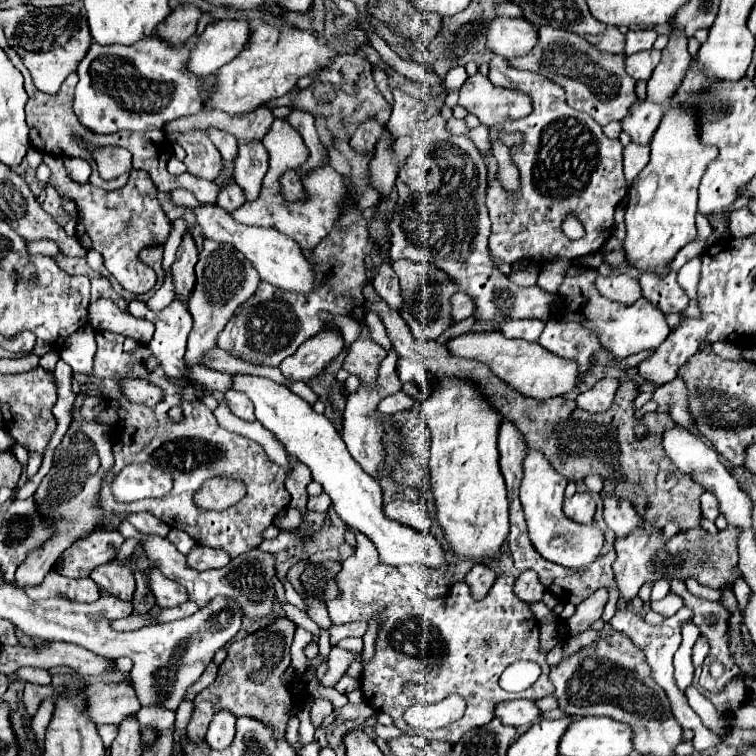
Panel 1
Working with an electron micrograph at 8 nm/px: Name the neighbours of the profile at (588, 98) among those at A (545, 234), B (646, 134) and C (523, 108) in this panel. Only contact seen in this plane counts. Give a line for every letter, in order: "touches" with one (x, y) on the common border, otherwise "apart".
A: touches (557, 85)
B: touches (627, 112)
C: apart

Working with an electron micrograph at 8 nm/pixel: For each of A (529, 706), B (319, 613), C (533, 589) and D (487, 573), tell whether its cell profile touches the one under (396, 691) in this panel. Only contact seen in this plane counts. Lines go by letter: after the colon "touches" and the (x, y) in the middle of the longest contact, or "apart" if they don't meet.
A: touches (511, 699)
B: touches (328, 615)
C: touches (516, 595)
D: touches (472, 594)

